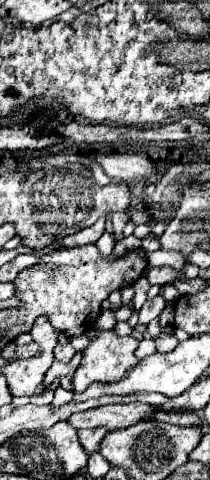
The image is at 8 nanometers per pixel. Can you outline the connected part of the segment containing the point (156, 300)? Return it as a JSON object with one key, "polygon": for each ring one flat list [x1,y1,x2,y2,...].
{"polygon":[[157,295,157,297,153,297,153,299,147,299,145,305,143,305,141,311,139,311,139,323,147,325,151,319,159,317,159,313,163,311,163,307,165,307,165,299,163,299,161,295]]}

